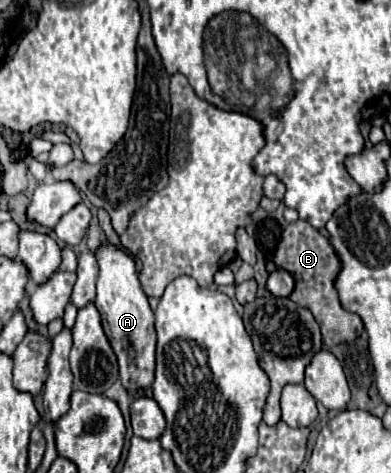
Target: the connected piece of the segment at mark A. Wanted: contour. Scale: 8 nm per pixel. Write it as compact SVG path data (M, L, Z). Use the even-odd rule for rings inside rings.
M104 243L96 253L98 259L98 283L96 283L96 299L94 305L102 315L104 333L118 357L120 365L120 381L130 395L136 395L142 389L148 389L154 381L154 365L156 365L156 331L154 331L154 313L148 305L148 297L144 295L134 261L122 249Z

